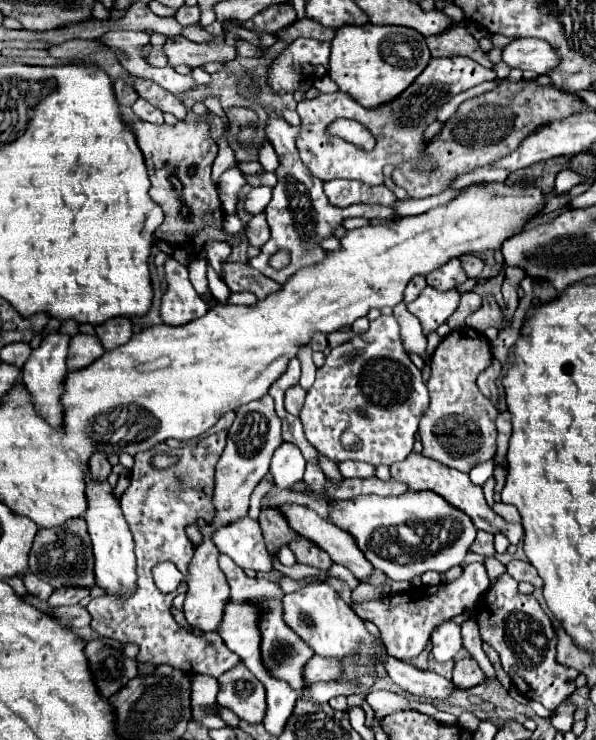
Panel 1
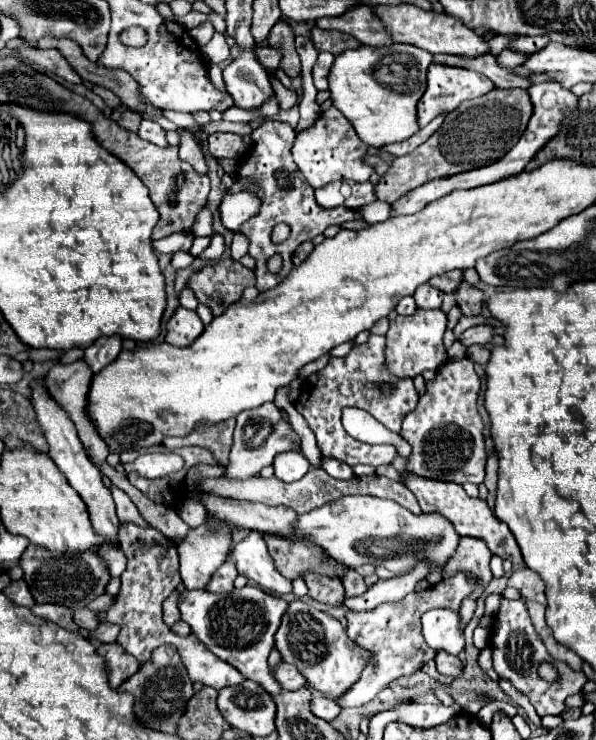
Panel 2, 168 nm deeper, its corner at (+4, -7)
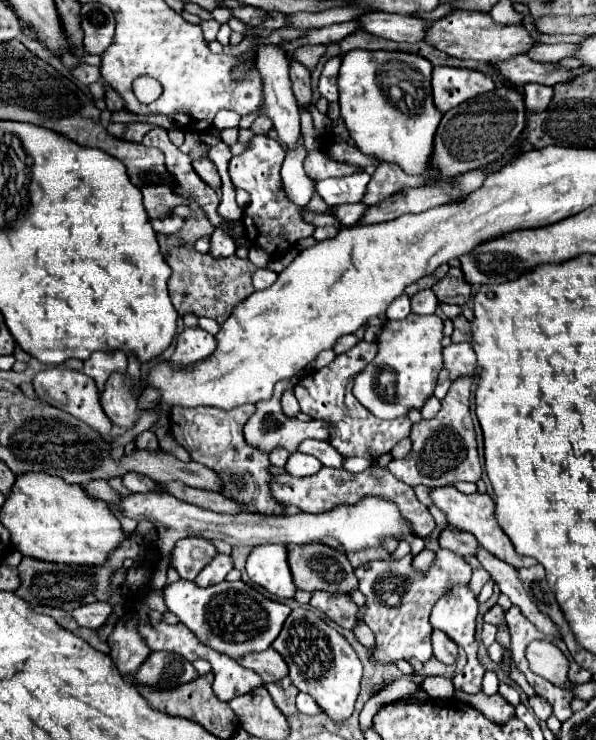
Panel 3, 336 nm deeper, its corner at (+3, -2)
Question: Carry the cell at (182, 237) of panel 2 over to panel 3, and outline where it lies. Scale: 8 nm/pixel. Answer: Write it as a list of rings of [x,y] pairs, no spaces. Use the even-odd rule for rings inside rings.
[[[165,216],[165,218],[151,220],[151,224],[153,224],[153,230],[155,230],[157,234],[167,234],[167,236],[171,236],[171,234],[177,234],[179,228],[183,226],[183,218],[179,218],[179,216]]]

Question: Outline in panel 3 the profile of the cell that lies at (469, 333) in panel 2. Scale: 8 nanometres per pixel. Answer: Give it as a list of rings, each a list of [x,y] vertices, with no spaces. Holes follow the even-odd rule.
[[[457,342],[457,344],[445,346],[443,356],[445,356],[445,368],[449,370],[451,380],[459,378],[459,372],[461,374],[475,372],[475,352],[469,342]]]

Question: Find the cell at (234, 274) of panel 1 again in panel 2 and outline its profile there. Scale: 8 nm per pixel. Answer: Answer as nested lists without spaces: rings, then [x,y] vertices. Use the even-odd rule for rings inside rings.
[[[216,259],[194,271],[186,281],[186,287],[194,291],[202,305],[210,307],[214,317],[218,317],[254,283],[254,271],[246,269],[240,261]]]

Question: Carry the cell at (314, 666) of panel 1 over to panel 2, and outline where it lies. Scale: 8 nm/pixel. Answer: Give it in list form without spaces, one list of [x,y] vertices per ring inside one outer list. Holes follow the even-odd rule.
[[[280,663],[280,667],[272,669],[270,673],[274,673],[274,679],[278,679],[280,687],[284,689],[298,689],[304,685],[304,679],[302,675],[298,673],[298,669],[294,665],[286,665],[286,663]]]

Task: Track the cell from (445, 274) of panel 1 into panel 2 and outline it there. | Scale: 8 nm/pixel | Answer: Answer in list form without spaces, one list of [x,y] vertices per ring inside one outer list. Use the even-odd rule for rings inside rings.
[[[426,283],[422,287],[418,287],[416,293],[414,293],[418,309],[440,309],[442,297],[444,297],[442,291],[438,291],[438,289],[434,289],[434,287],[426,285]]]

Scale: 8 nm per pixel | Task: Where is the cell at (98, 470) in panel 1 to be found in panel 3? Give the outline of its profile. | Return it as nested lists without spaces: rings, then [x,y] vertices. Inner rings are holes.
[[[47,368],[41,370],[39,374],[35,374],[33,378],[33,388],[37,392],[37,396],[41,400],[45,400],[47,404],[69,412],[71,416],[79,418],[81,422],[87,422],[95,432],[103,434],[103,438],[109,438],[109,432],[113,428],[111,420],[107,418],[107,414],[103,412],[101,404],[99,404],[99,390],[97,384],[81,370],[69,370],[69,368]]]

